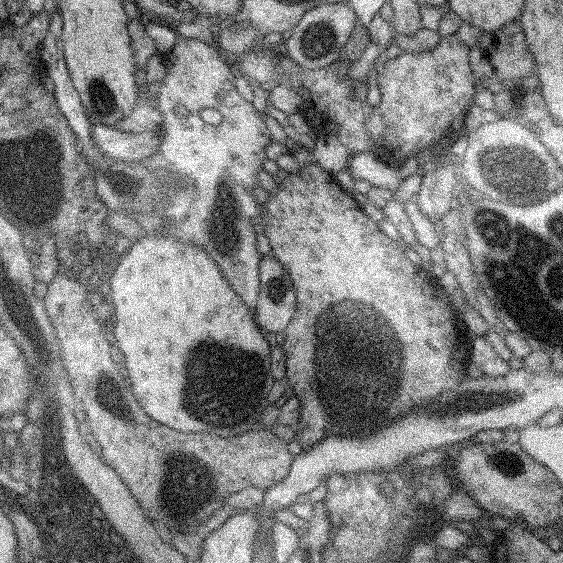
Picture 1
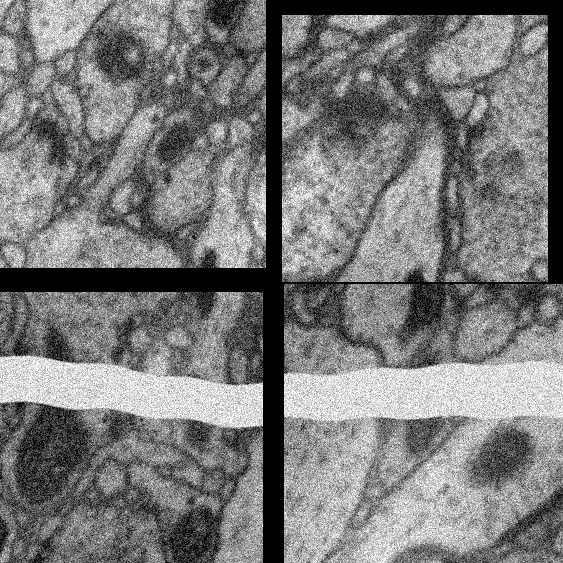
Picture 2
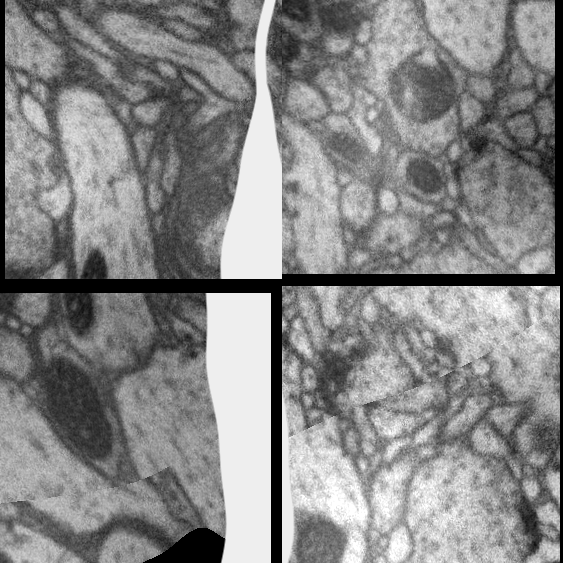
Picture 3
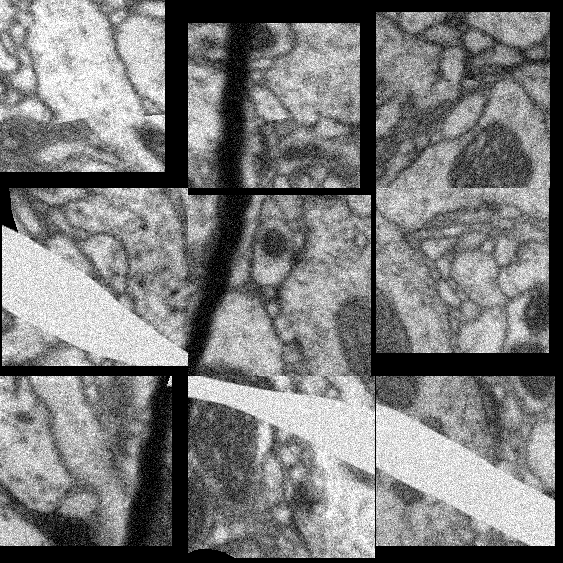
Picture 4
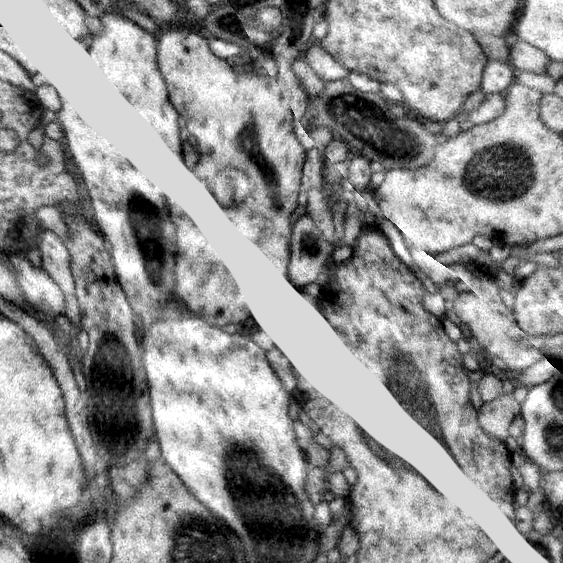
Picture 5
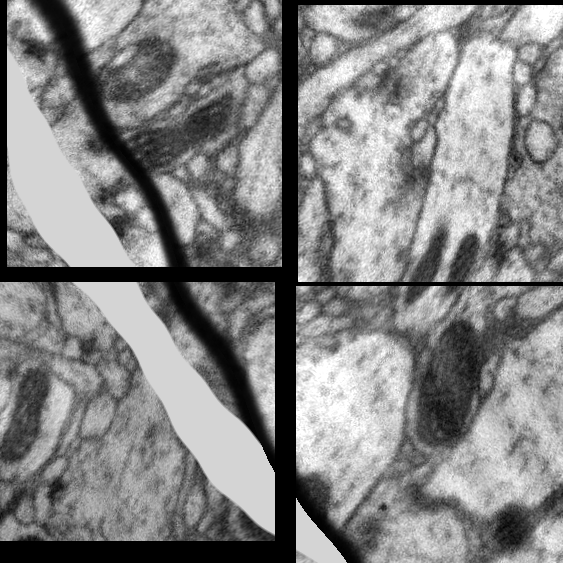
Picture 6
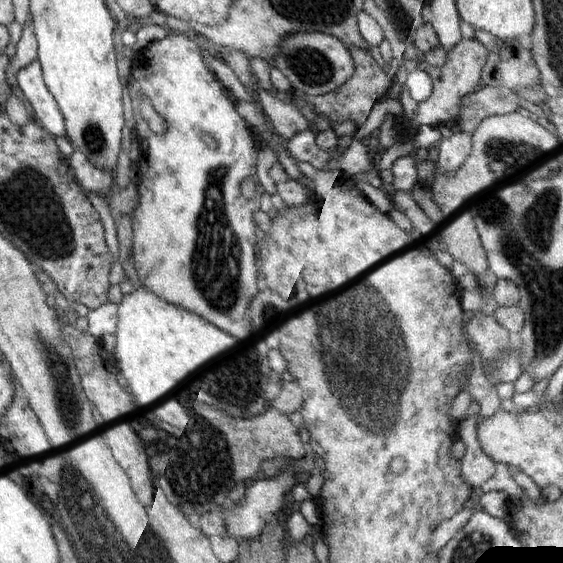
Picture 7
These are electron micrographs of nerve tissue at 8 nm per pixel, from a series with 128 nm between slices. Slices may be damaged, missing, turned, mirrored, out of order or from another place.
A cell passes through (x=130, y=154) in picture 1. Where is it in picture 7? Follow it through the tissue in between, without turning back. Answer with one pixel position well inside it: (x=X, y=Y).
(x=89, y=179)

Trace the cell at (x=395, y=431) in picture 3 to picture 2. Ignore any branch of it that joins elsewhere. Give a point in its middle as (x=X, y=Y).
(x=130, y=448)

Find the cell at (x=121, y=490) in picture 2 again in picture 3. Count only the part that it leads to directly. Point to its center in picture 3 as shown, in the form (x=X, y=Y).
(x=484, y=439)

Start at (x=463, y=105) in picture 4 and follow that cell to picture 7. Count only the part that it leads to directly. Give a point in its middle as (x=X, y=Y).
(x=455, y=149)

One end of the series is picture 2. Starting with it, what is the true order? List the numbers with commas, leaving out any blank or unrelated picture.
2, 3, 6, 5, 4, 7, 1

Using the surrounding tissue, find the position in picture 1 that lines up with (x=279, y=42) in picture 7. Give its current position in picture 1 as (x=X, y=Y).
(x=284, y=26)

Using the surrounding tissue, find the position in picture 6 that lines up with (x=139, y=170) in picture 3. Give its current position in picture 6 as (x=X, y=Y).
(x=431, y=162)

